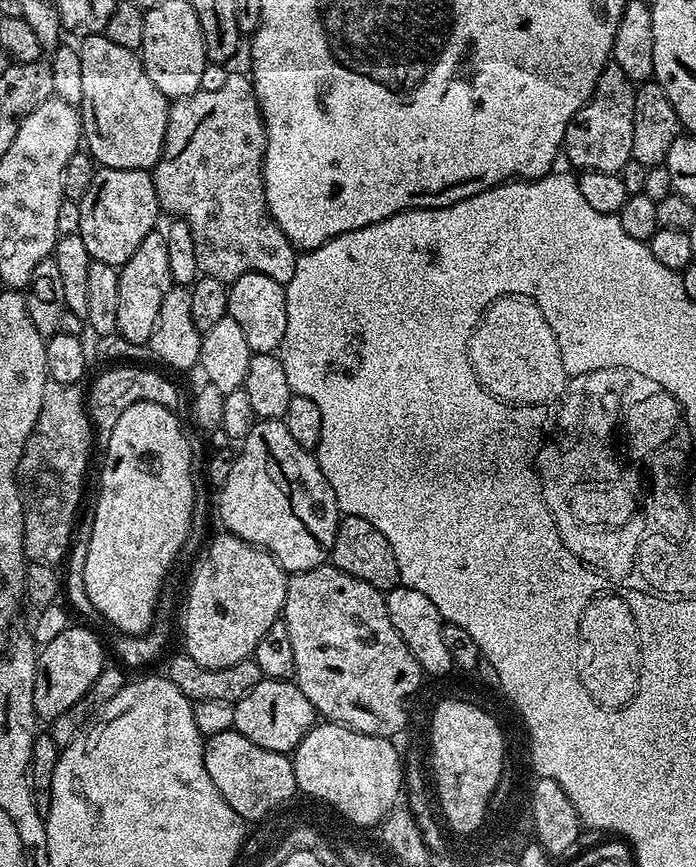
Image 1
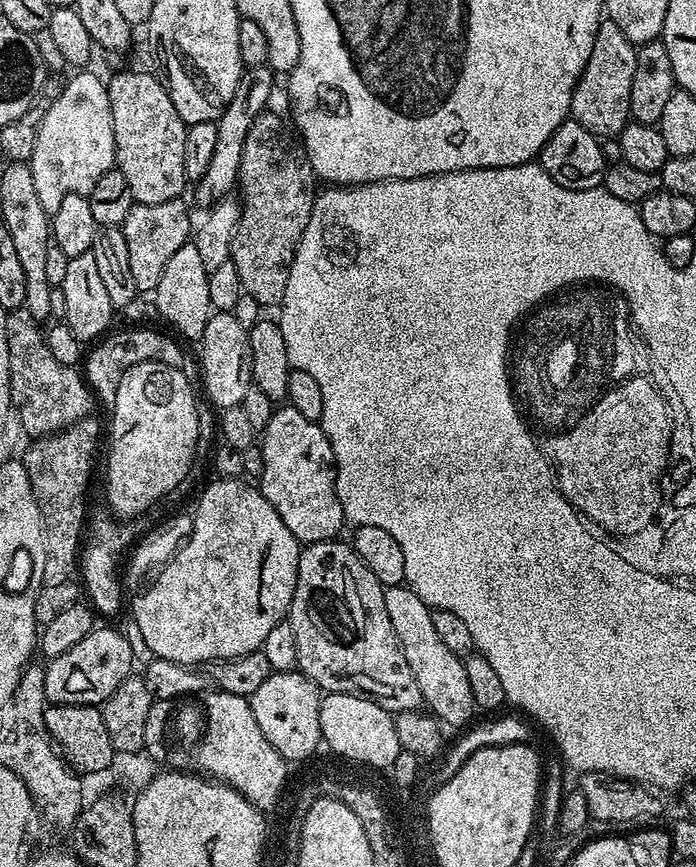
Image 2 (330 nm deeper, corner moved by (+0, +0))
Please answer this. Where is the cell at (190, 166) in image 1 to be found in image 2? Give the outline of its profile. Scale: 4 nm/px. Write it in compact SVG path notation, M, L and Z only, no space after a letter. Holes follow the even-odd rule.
M265 110L257 116L256 120L250 126L250 134L246 136L246 146L242 150L242 162L240 163L240 179L238 181L238 192L244 195L244 204L239 205L238 219L236 221L236 233L234 234L234 242L232 243L232 258L234 266L238 266L238 278L242 278L242 286L245 293L256 299L261 306L278 306L282 302L282 298L286 294L286 278L290 278L290 265L294 262L294 254L298 250L298 242L302 238L302 234L306 230L306 222L310 222L310 214L314 210L314 202L318 195L318 177L316 172L310 166L308 154L304 150L304 145L294 135L293 129L284 125L284 120L278 113L273 110Z

